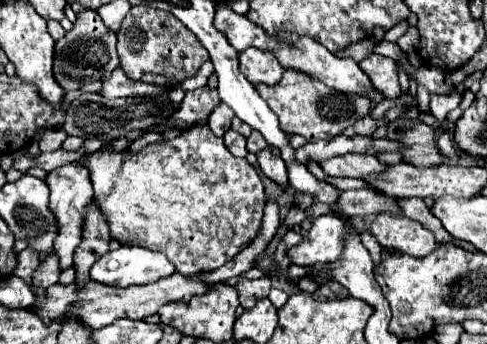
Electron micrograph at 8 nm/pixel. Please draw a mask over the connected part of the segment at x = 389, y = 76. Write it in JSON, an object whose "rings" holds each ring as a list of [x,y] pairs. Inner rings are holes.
{"rings":[[[372,54],[372,56],[364,58],[360,62],[360,66],[368,74],[368,78],[374,82],[374,86],[378,86],[378,90],[382,90],[382,94],[386,98],[400,96],[402,90],[398,84],[398,70],[396,70],[396,62],[392,58]]]}

